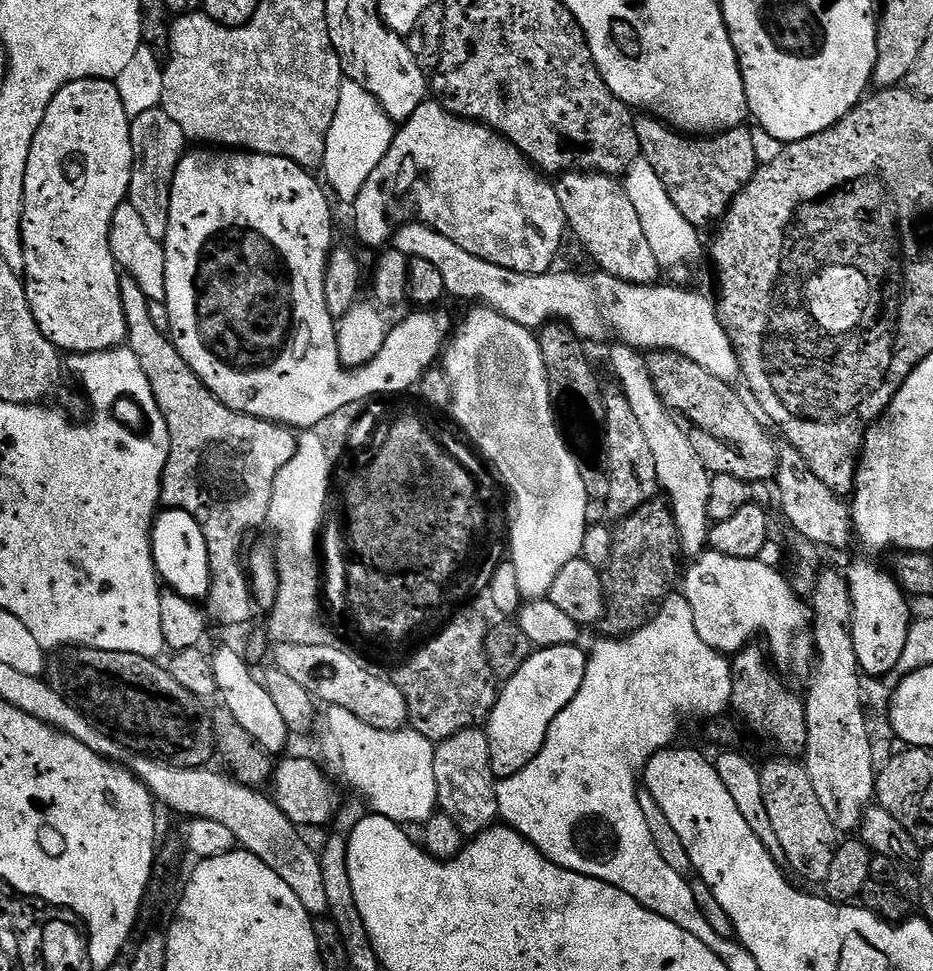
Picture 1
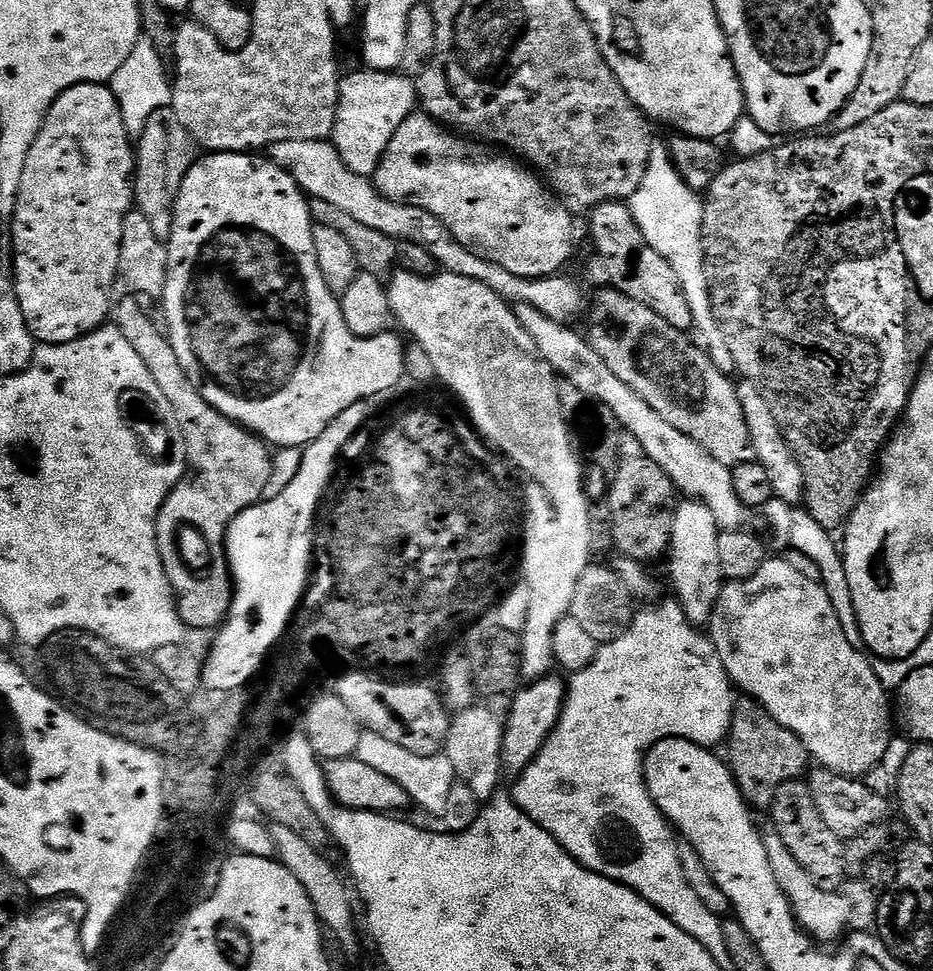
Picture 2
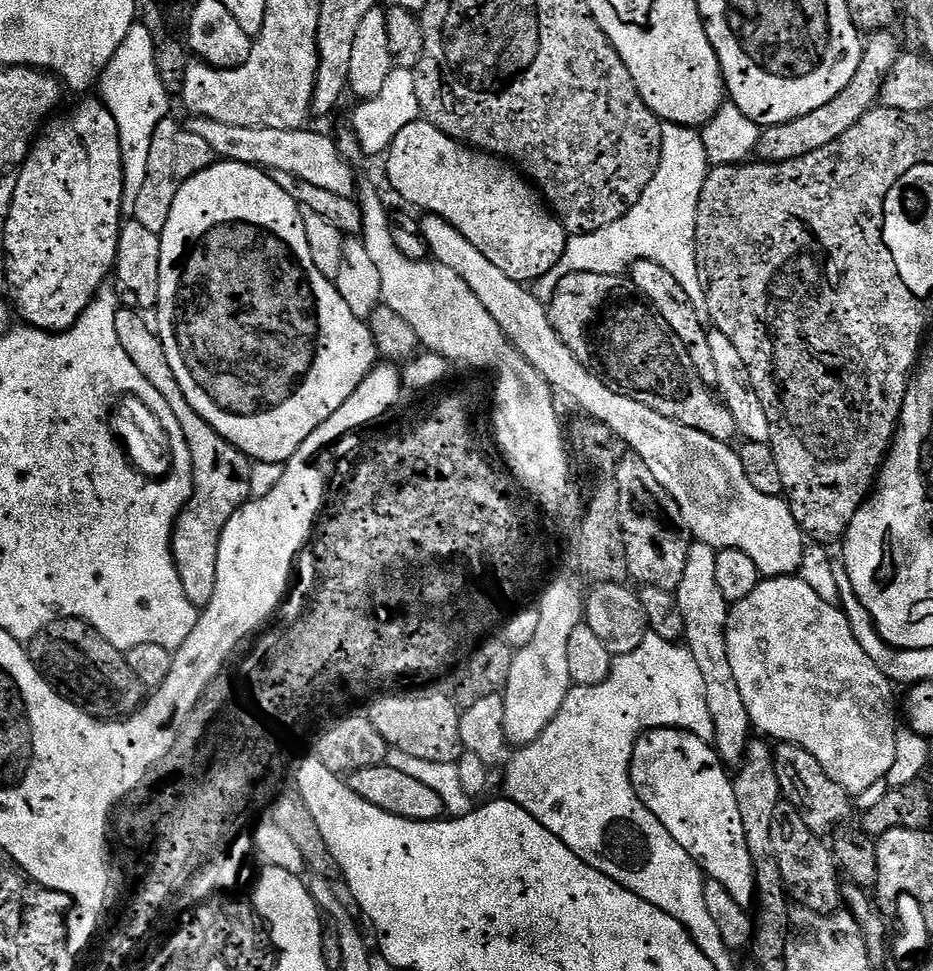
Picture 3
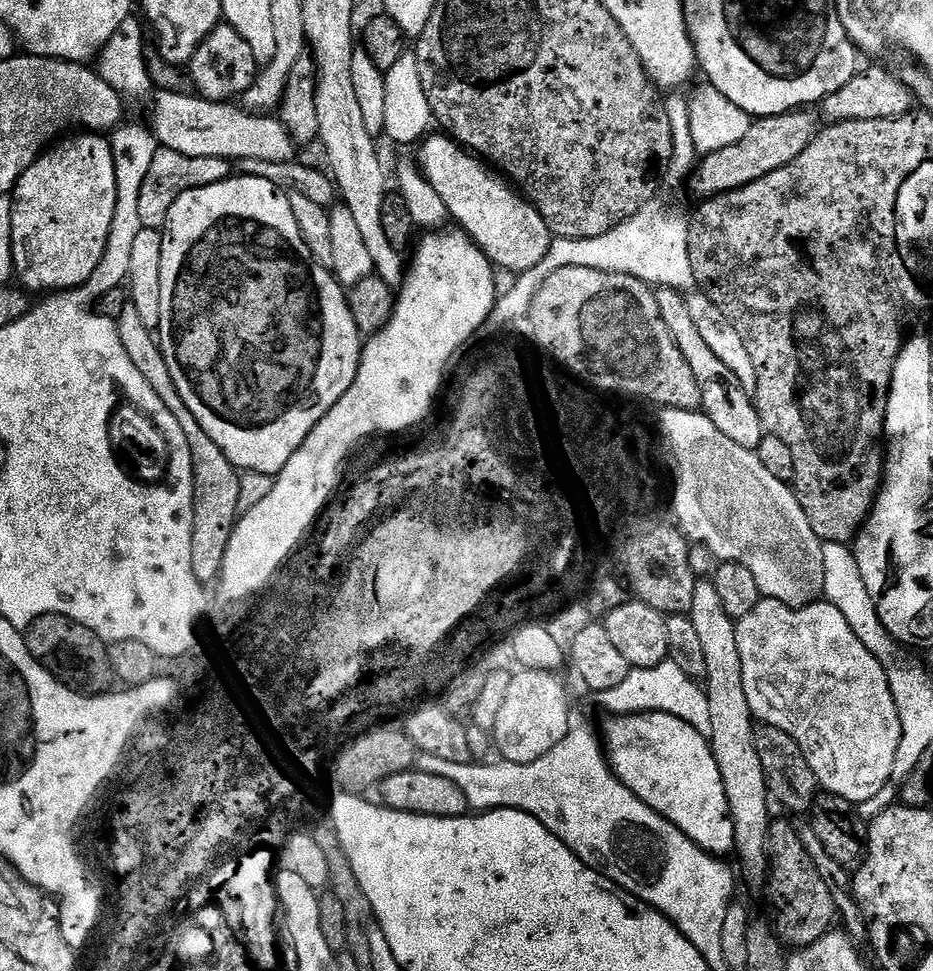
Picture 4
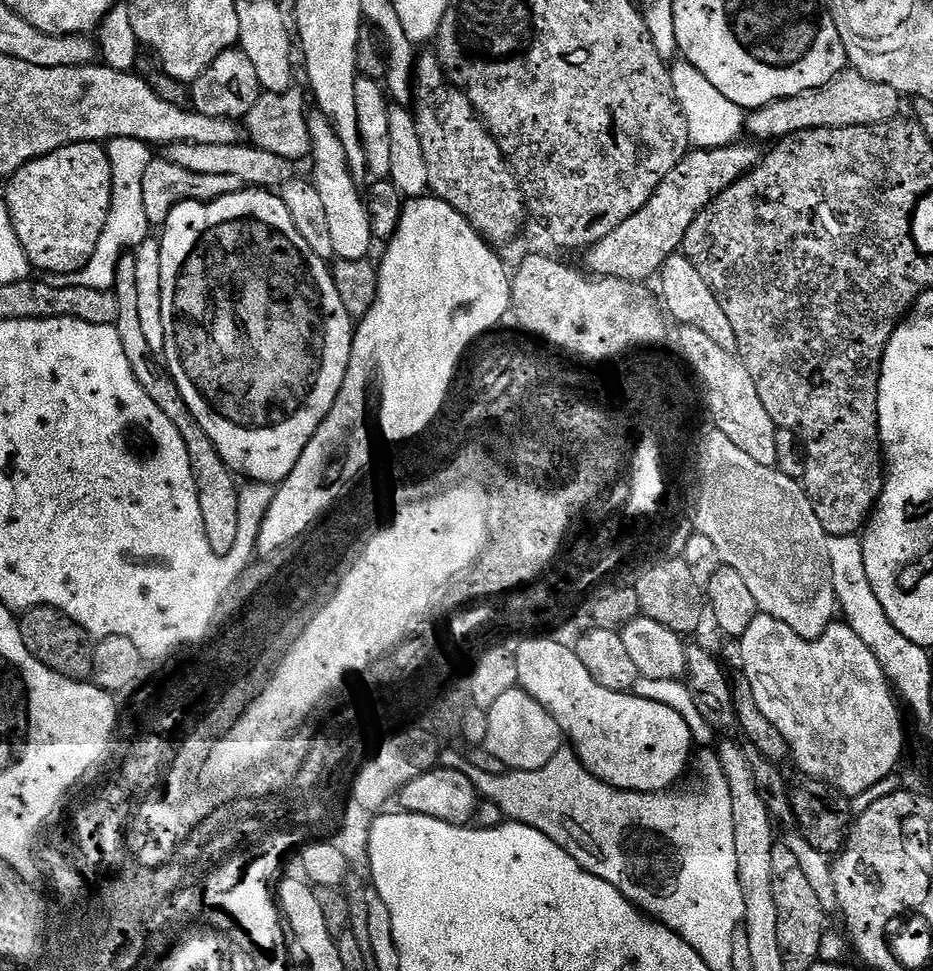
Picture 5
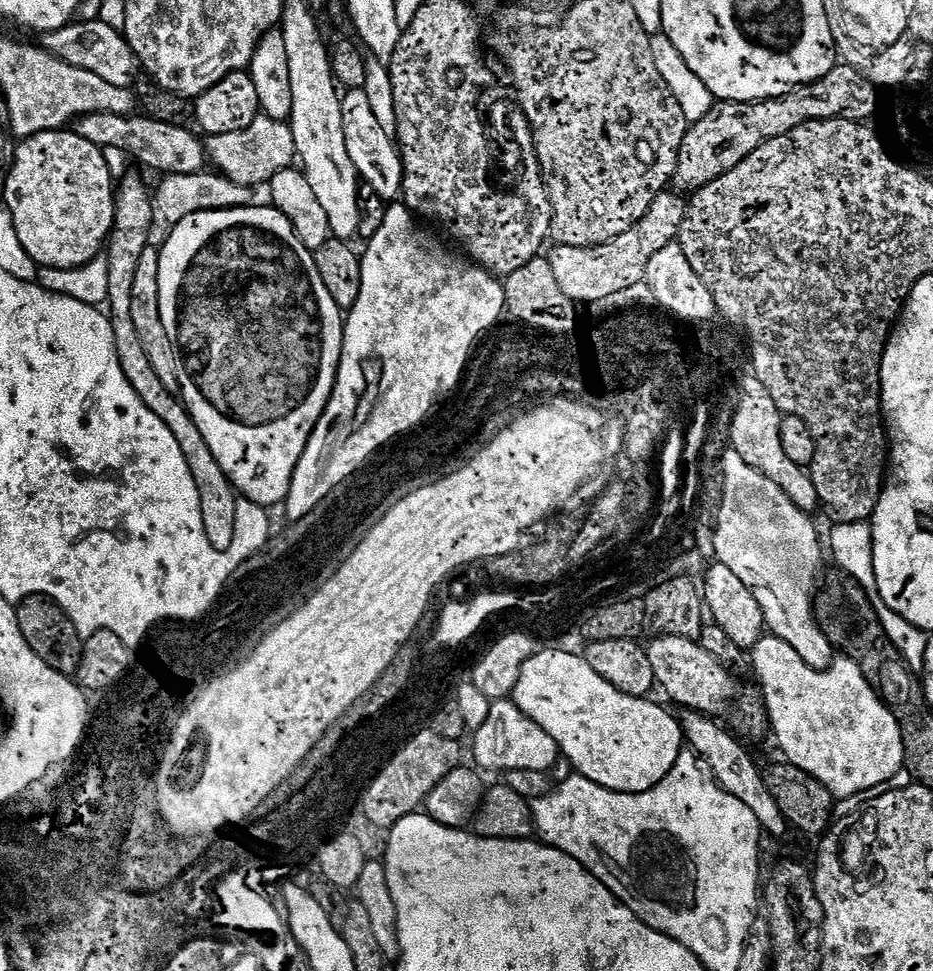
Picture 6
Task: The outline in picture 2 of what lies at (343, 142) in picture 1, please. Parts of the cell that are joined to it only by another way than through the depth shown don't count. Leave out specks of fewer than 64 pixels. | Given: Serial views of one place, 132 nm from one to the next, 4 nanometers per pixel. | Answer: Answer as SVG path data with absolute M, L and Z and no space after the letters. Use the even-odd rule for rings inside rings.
M363 71L352 72L349 76L347 73L341 79L340 101L330 140L336 145L342 162L346 162L346 166L350 166L350 170L354 170L354 174L372 178L375 177L376 167L380 165L382 154L386 150L386 146L390 146L390 138L394 138L398 126L402 126L402 122L406 122L406 118L417 111L418 97L415 83L407 75L396 72Z

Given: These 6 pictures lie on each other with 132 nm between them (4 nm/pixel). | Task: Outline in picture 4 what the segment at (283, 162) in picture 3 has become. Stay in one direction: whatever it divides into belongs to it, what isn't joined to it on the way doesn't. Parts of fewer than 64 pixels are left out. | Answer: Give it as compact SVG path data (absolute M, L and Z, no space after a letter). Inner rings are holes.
M157 91L156 101L152 104L152 121L150 127L156 136L159 147L178 150L178 154L186 154L190 158L222 158L229 162L242 160L261 160L262 162L286 162L297 159L298 145L292 141L288 127L272 114L257 114L230 102L205 100L199 94L183 96Z

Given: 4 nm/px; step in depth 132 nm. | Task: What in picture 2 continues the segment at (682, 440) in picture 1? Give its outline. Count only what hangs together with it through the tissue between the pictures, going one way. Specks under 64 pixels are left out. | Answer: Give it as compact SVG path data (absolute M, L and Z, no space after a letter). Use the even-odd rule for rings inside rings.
M688 498L677 503L675 514L670 549L672 565L668 568L669 574L672 575L672 588L676 591L674 599L682 606L691 624L704 626L714 614L722 587L718 566L718 538L721 529L717 528L711 510L696 498Z

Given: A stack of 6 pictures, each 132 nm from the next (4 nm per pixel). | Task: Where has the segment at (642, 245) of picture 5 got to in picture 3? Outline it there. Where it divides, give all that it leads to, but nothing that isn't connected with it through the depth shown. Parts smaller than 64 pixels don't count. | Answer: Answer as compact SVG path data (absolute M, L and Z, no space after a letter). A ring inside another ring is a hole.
M877 30L867 37L858 70L854 70L854 78L846 82L846 90L842 90L842 94L826 102L826 106L810 110L810 114L802 114L802 118L764 128L760 133L760 141L757 142L755 155L766 164L781 164L794 158L806 158L806 154L814 154L814 150L822 150L822 146L830 146L830 142L842 138L842 134L846 134L846 130L850 130L850 126L854 126L854 122L858 122L862 114L877 107L886 74L890 74L902 51L902 45L890 33L888 30Z

